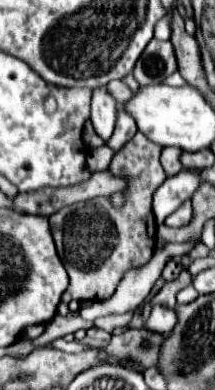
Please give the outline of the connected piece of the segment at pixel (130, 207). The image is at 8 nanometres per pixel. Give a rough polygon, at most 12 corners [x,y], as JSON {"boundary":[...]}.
{"boundary":[[141,131],[111,171],[131,179],[49,217],[71,283],[65,303],[105,301],[153,257],[163,147]]}

